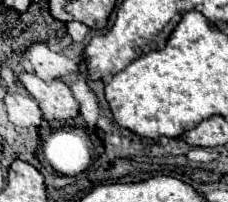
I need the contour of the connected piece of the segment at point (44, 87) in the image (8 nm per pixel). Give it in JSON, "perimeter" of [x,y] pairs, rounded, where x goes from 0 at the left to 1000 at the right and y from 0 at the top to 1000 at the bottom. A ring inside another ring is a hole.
{"perimeter":[[[88,361],[88,411],[114,431],[114,450],[167,500],[184,569],[202,599],[281,599],[342,569],[342,500],[325,490],[316,450],[263,401],[184,401],[149,361]]]}

